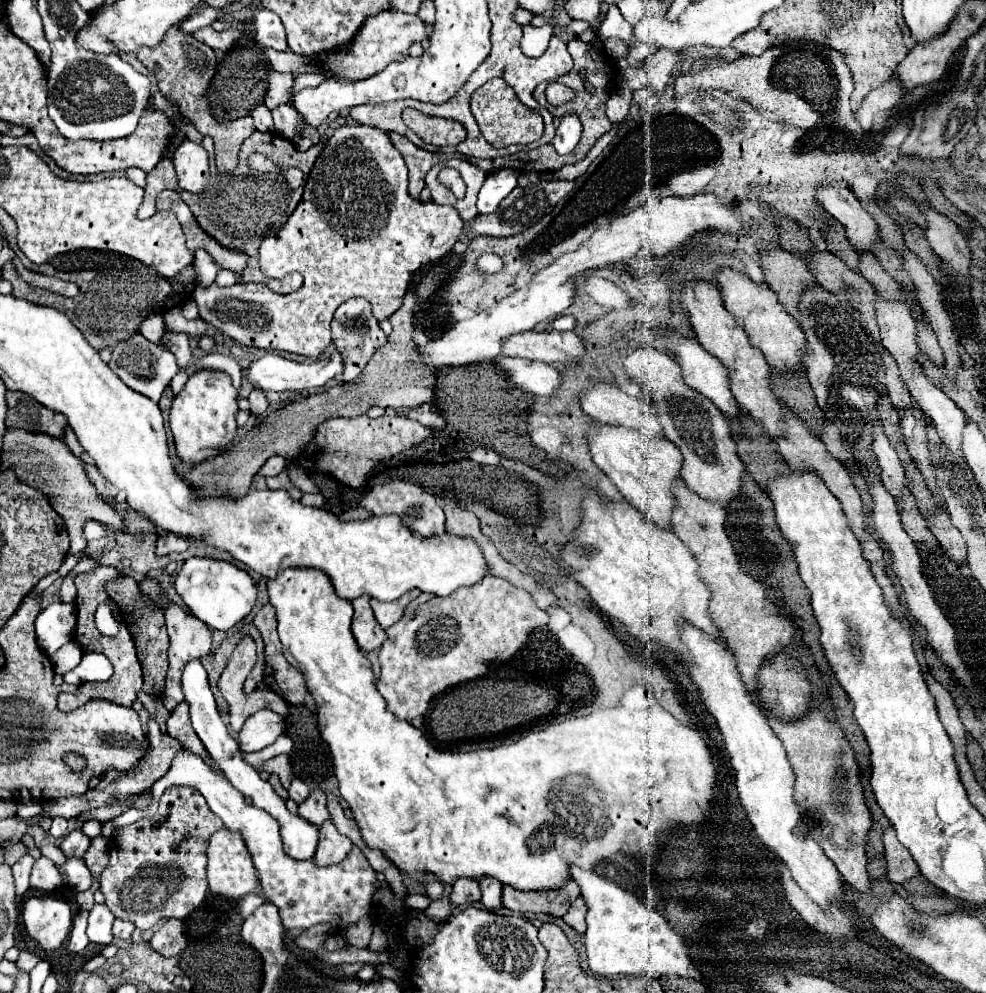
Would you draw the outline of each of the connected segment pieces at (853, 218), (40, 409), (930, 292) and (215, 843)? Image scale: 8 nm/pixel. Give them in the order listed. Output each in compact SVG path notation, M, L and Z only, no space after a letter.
M839 182L837 186L819 186L817 200L833 218L837 218L845 226L847 238L855 250L871 252L873 244L879 240L877 222L861 208L859 200L847 184Z
M7 390L7 426L23 428L27 432L45 432L49 436L61 438L67 418L39 404L29 394L19 390Z
M901 246L899 256L903 260L903 270L909 274L909 278L915 284L917 290L917 300L927 316L927 320L933 324L933 330L939 338L939 346L943 348L945 354L945 372L953 376L957 366L961 364L959 352L957 352L957 338L953 336L953 324L941 304L939 296L939 286L935 284L933 276L927 272L925 264L917 254L913 254L909 248Z
M221 828L215 832L209 840L207 848L207 878L209 878L209 890L213 894L221 894L227 898L241 898L257 888L257 872L251 860L251 854L247 852L245 840L239 832L229 832L227 828Z

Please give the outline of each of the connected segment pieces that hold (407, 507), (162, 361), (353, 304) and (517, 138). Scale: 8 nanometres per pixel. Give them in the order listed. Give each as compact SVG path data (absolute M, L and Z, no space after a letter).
M387 480L365 492L359 502L359 508L365 508L369 514L399 514L405 524L409 524L421 536L441 536L445 534L445 512L439 504L439 498L431 492L425 492L421 486L407 480Z
M131 334L125 340L121 340L115 348L113 348L113 358L109 362L109 368L121 378L123 384L127 384L131 390L151 398L155 404L159 404L159 398L163 394L163 390L169 386L171 378L177 374L179 366L175 362L175 356L165 350L161 344L149 342L145 336L141 334Z
M351 298L345 304L341 304L333 316L331 328L333 328L333 342L337 350L341 350L345 356L345 372L341 374L341 378L343 382L353 382L359 376L359 372L365 368L373 352L385 342L387 336L383 334L383 330L379 328L379 322L371 314L371 304L361 298Z
M493 78L471 96L471 112L479 122L479 130L493 148L505 148L511 144L529 144L543 134L543 116L537 110L527 108L515 96L515 92L503 82Z

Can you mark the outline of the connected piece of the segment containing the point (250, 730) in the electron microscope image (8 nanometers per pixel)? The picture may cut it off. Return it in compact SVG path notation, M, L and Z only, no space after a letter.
M263 708L249 716L239 732L239 748L245 752L257 752L273 744L285 734L285 718L269 708Z

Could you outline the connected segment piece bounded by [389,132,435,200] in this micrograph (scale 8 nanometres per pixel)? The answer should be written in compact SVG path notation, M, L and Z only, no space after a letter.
M391 132L389 136L409 168L409 194L411 198L417 200L421 196L421 190L425 188L425 180L423 180L425 174L435 166L435 154L413 146L413 142L409 142L405 136L399 136L395 132Z

